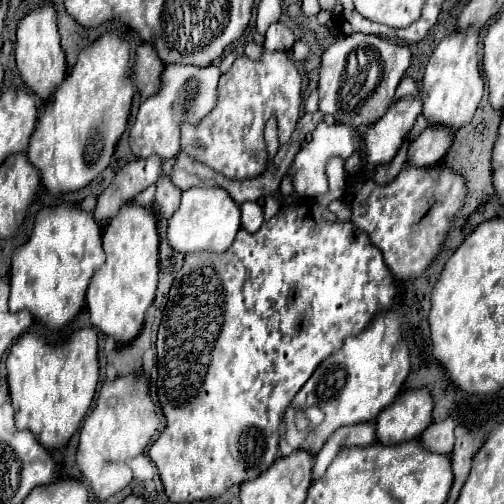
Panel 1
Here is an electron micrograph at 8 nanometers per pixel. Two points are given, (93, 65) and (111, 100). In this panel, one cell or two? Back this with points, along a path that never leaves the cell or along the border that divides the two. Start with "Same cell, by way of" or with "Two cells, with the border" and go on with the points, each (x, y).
Same cell, by way of (112, 78)

